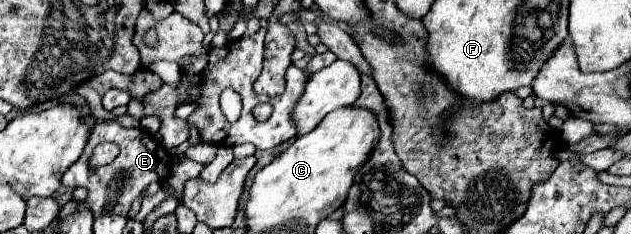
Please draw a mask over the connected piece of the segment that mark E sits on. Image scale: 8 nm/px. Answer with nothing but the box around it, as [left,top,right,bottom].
[61,120,171,218]

